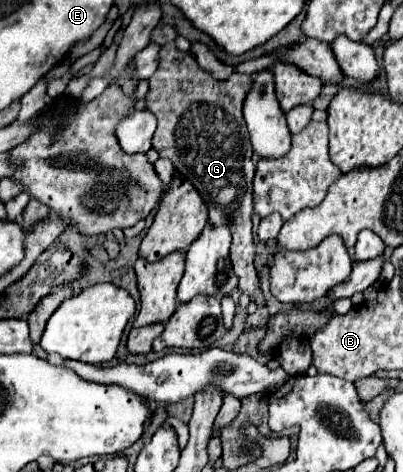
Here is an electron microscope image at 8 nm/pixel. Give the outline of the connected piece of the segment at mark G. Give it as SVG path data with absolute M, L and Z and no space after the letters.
M165 43L159 51L159 67L149 77L145 105L159 121L153 135L153 149L159 157L173 161L175 169L199 191L209 209L209 223L213 227L227 225L231 229L231 263L239 277L241 293L247 293L261 307L265 299L253 265L255 245L251 233L255 165L251 161L253 149L241 113L249 83L251 77L243 73L233 73L223 83L215 81L207 71L201 71L193 55L181 53L175 43Z

